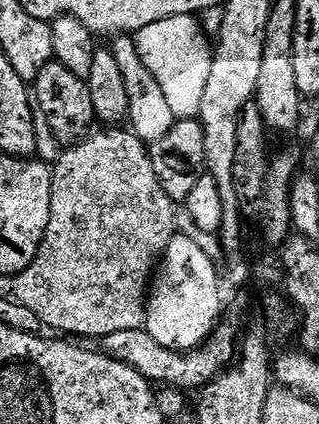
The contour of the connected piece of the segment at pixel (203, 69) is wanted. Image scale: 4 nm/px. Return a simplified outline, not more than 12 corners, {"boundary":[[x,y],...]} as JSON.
{"boundary":[[194,16],[145,26],[144,49],[175,48],[176,117],[198,117],[213,44]]}

